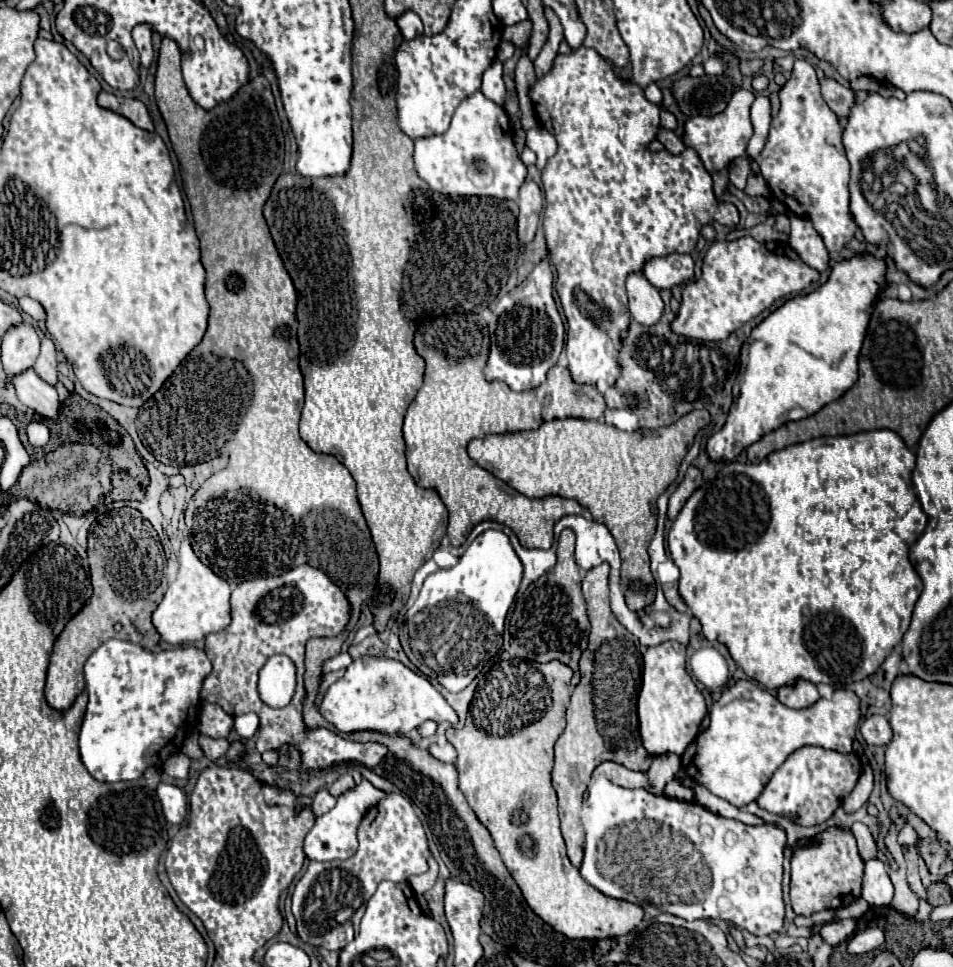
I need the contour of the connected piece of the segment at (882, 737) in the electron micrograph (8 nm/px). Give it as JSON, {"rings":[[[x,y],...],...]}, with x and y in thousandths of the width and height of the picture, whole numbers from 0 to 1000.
{"rings":[[[912,740],[903,749],[903,761],[912,771],[927,771],[933,769],[937,757],[929,740]]]}

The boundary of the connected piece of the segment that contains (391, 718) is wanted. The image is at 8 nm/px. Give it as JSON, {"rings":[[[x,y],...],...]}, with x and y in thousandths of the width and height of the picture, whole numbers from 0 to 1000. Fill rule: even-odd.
{"rings":[[[381,678],[377,683],[370,683],[362,697],[339,718],[335,736],[343,747],[347,747],[354,755],[360,755],[362,759],[383,755],[408,761],[427,759],[446,745],[469,745],[473,749],[480,749],[477,734],[469,728],[463,716],[452,709],[448,701],[435,697],[419,683],[396,678]]]}

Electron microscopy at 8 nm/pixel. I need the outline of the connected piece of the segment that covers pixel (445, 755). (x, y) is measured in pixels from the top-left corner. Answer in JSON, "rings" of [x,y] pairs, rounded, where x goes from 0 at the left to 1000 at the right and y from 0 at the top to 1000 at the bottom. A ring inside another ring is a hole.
{"rings":[[[456,767],[450,771],[450,780],[463,788],[469,788],[469,790],[477,790],[480,786],[480,778],[477,774],[471,769],[471,767]]]}

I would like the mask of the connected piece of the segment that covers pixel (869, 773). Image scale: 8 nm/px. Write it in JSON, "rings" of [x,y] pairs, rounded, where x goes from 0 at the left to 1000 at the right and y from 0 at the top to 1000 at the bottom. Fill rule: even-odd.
{"rings":[[[912,790],[906,792],[906,798],[903,798],[903,805],[899,809],[899,813],[895,815],[895,819],[885,827],[885,836],[889,842],[895,842],[899,840],[910,827],[912,827],[912,821],[914,821],[914,815],[916,815],[916,796]]]}

